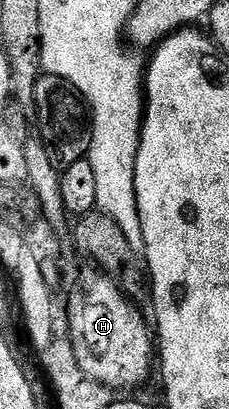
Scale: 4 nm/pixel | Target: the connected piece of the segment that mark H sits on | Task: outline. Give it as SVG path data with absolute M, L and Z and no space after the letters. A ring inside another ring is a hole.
M88 268L89 270L85 270L81 275L77 278L77 283L74 284L73 287L69 290L69 331L67 331L67 337L69 343L73 346L73 351L75 352L75 360L79 364L79 368L83 368L83 372L85 375L90 378L93 382L98 382L101 386L108 386L110 391L117 392L117 390L133 390L136 386L141 386L145 381L149 378L149 369L154 369L155 366L155 338L151 333L151 326L145 323L145 318L140 314L139 311L136 310L135 307L132 306L131 303L125 299L126 291L122 289L120 285L119 287L113 283L114 279L110 277L110 275L102 272L97 268Z

